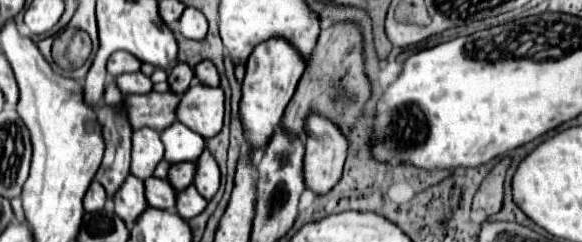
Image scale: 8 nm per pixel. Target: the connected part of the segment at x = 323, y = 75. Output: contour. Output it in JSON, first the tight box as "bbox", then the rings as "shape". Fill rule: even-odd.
{"bbox":[282,23,371,136],"shape":[[[324,23],[318,43],[308,59],[308,67],[298,83],[298,89],[288,103],[282,123],[288,131],[302,135],[304,133],[304,117],[306,111],[326,111],[328,117],[342,129],[347,136],[349,129],[363,116],[363,105],[371,95],[369,79],[364,75],[362,63],[362,39],[354,25],[332,25]]]}

